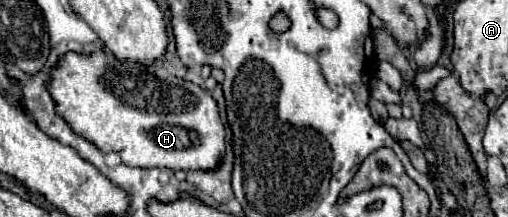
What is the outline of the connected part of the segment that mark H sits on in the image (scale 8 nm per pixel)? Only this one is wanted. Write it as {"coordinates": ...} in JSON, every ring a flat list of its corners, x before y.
{"coordinates":[[98,51,98,53,92,53,90,57,82,57,78,53,66,53,64,59,58,63,58,67,52,71,52,77,48,81,48,89,50,89,50,95,52,99,56,101,56,109,58,113,70,123,70,127,86,137,88,141,92,141,98,149,102,149,104,153,110,153,110,151,116,151,122,161,130,167,166,167,166,169,182,169,182,171,206,171,206,169,216,169,226,153,226,129,224,129,224,123,220,119,220,111,218,111,218,103,212,99,212,95,208,91,204,91,202,87,194,85,194,83,188,83,188,81,182,81,174,75,170,75,166,69,156,69,156,63,150,65,150,67,142,67,138,63,120,63,114,55,106,53,106,51]]}

